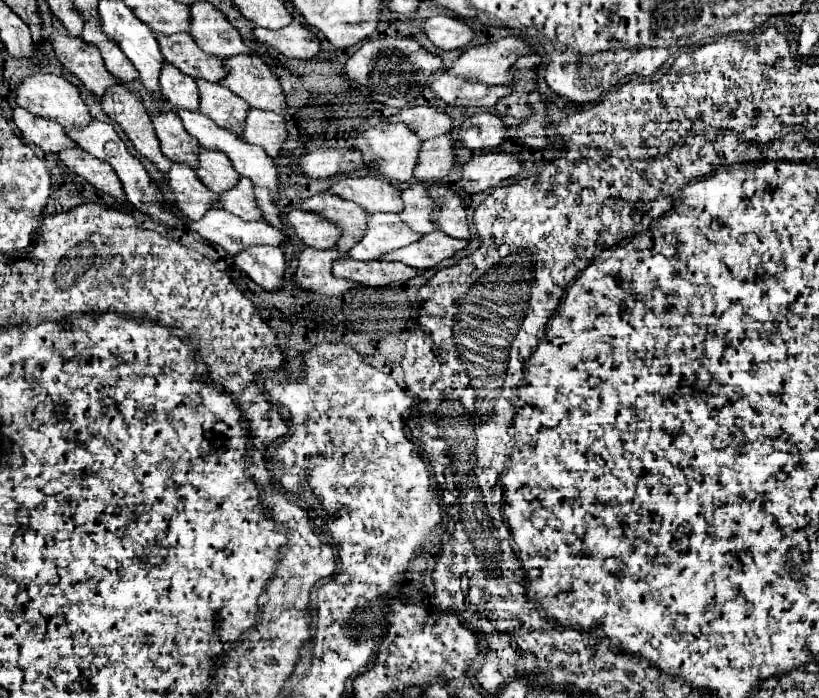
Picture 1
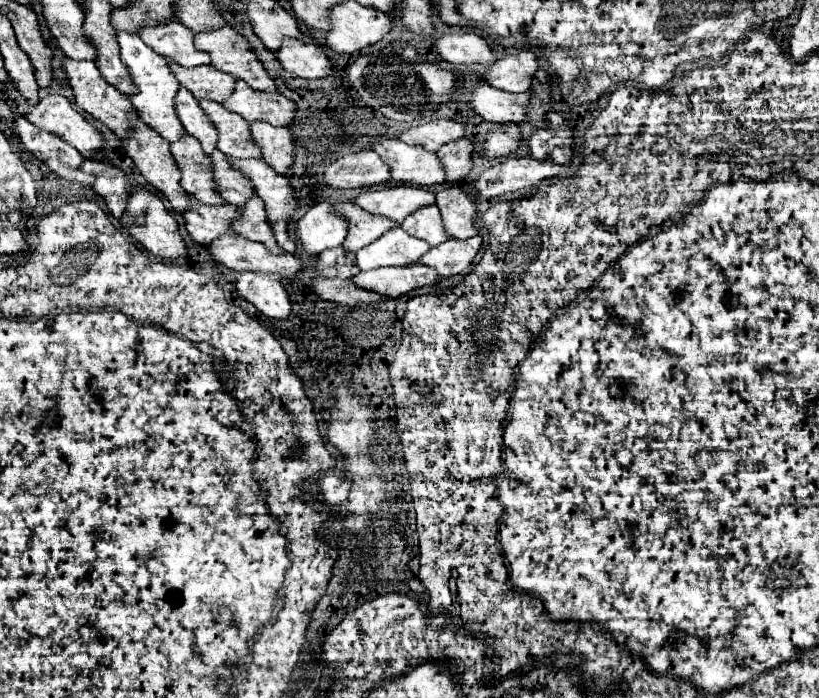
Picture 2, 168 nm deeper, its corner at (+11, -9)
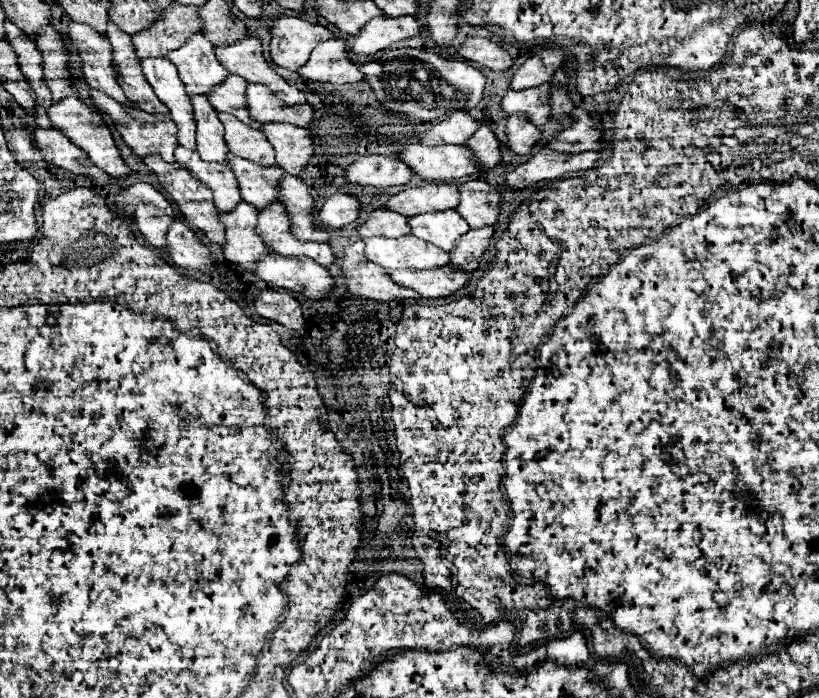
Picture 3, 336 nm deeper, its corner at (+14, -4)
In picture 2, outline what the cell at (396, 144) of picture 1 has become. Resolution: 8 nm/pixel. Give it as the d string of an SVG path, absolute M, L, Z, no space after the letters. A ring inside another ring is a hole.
M385 139L373 145L373 151L391 167L395 181L405 181L417 187L431 187L445 183L445 167L437 153L421 145L407 145L401 139Z

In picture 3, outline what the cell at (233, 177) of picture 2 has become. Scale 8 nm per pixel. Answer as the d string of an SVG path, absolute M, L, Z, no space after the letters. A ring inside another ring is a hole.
M228 152L226 162L238 180L238 188L244 202L252 204L256 210L262 210L266 204L276 202L276 196L278 196L276 182L284 174L280 166L266 168L250 160L238 158L232 152Z

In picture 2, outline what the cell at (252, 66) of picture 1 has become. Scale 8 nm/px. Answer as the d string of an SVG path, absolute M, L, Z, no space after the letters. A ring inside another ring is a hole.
M237 81L235 91L223 103L223 107L233 113L239 113L249 123L267 121L271 125L283 125L283 127L293 123L297 111L295 101L287 99L285 95L261 93L251 89L243 81Z

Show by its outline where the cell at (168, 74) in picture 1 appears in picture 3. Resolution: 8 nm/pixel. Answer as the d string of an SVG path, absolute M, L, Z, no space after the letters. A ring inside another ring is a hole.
M190 96L196 120L196 144L202 160L224 162L228 146L224 142L224 128L206 96Z

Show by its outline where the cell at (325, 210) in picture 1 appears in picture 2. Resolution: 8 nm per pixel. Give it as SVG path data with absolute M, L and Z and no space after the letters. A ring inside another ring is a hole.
M335 203L335 209L349 221L349 233L343 243L343 249L349 249L349 251L359 251L361 247L381 237L385 231L399 227L399 223L383 215L367 213L359 205L353 205L353 203Z

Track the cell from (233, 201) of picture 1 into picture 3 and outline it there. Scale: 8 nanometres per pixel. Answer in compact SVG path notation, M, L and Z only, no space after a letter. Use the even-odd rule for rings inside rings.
M280 202L268 204L258 212L258 236L262 242L280 256L308 256L322 266L330 266L334 262L334 254L328 244L322 242L300 242L290 234L290 222L286 216L286 208Z

